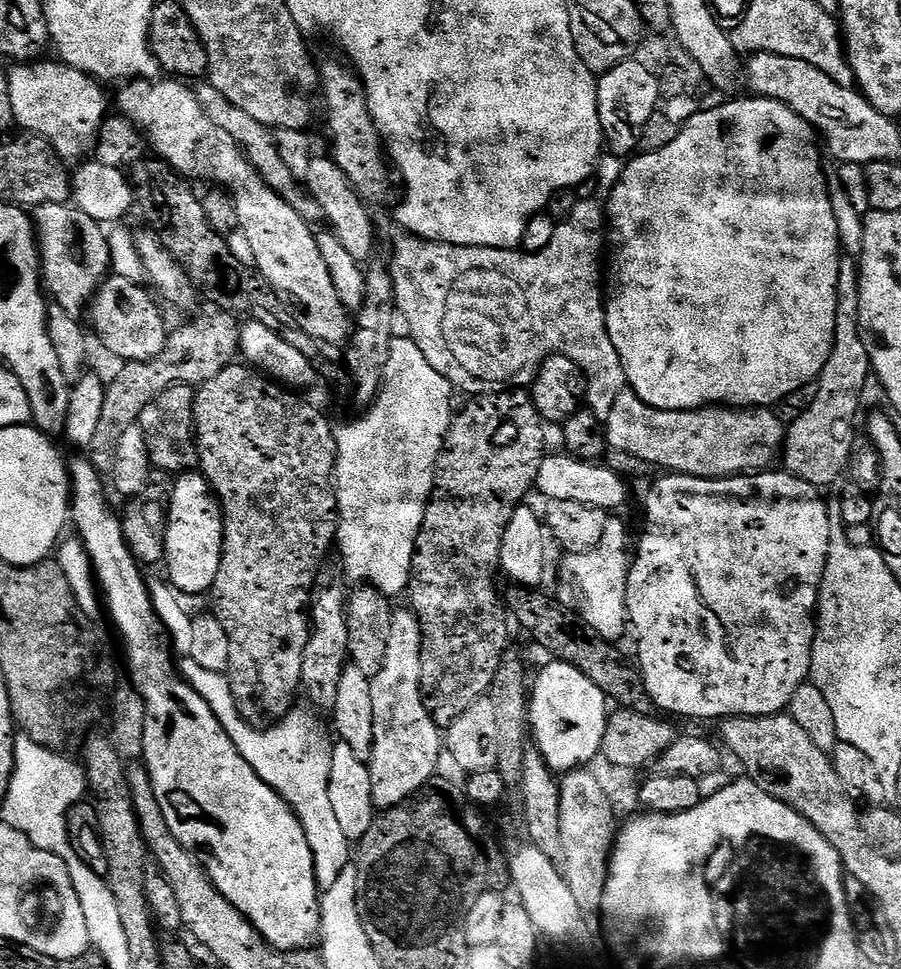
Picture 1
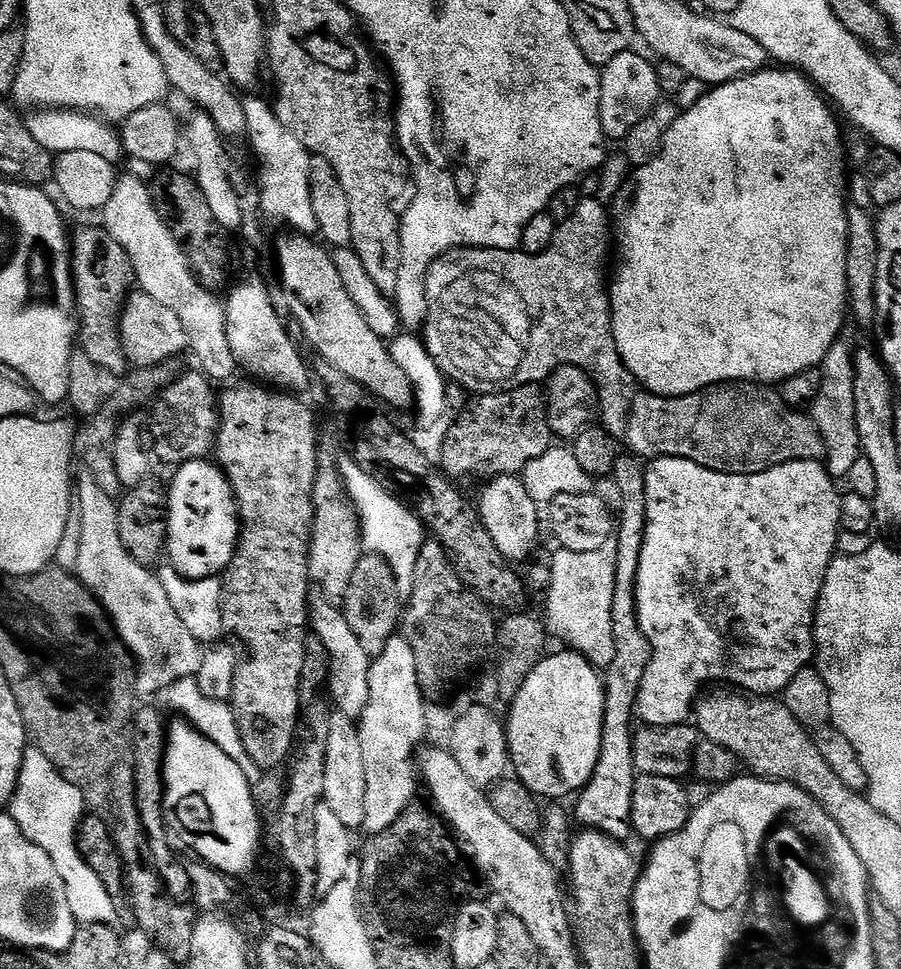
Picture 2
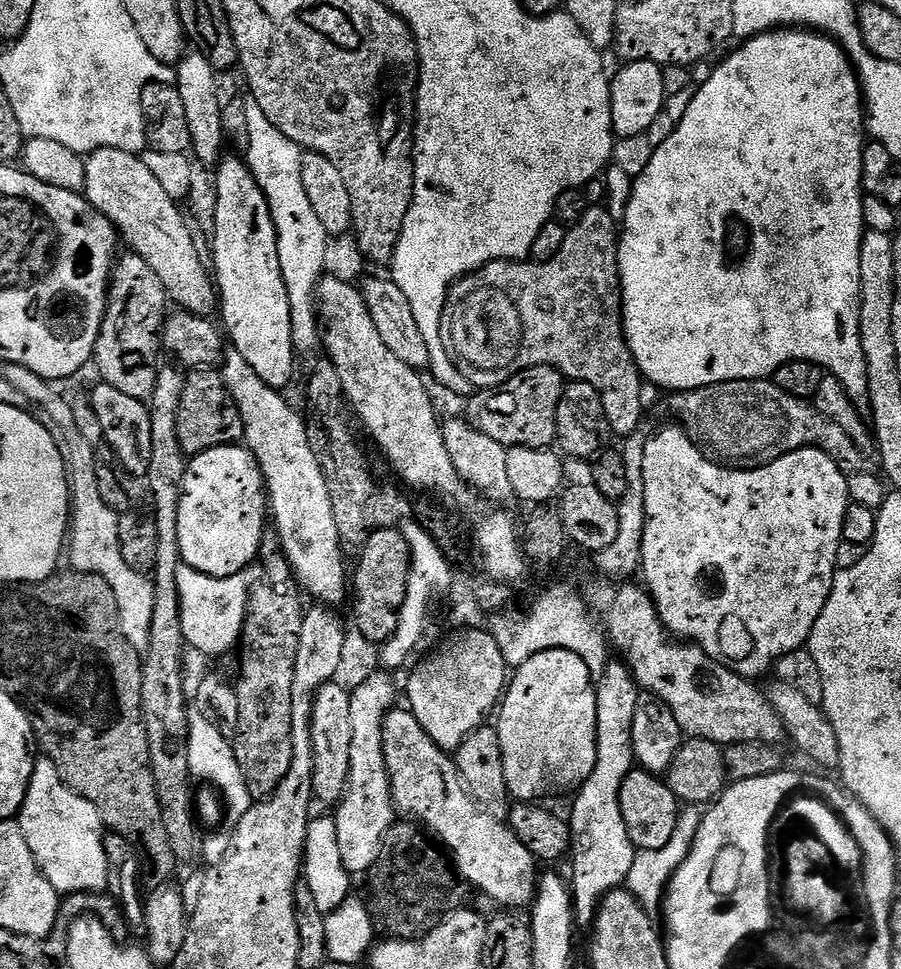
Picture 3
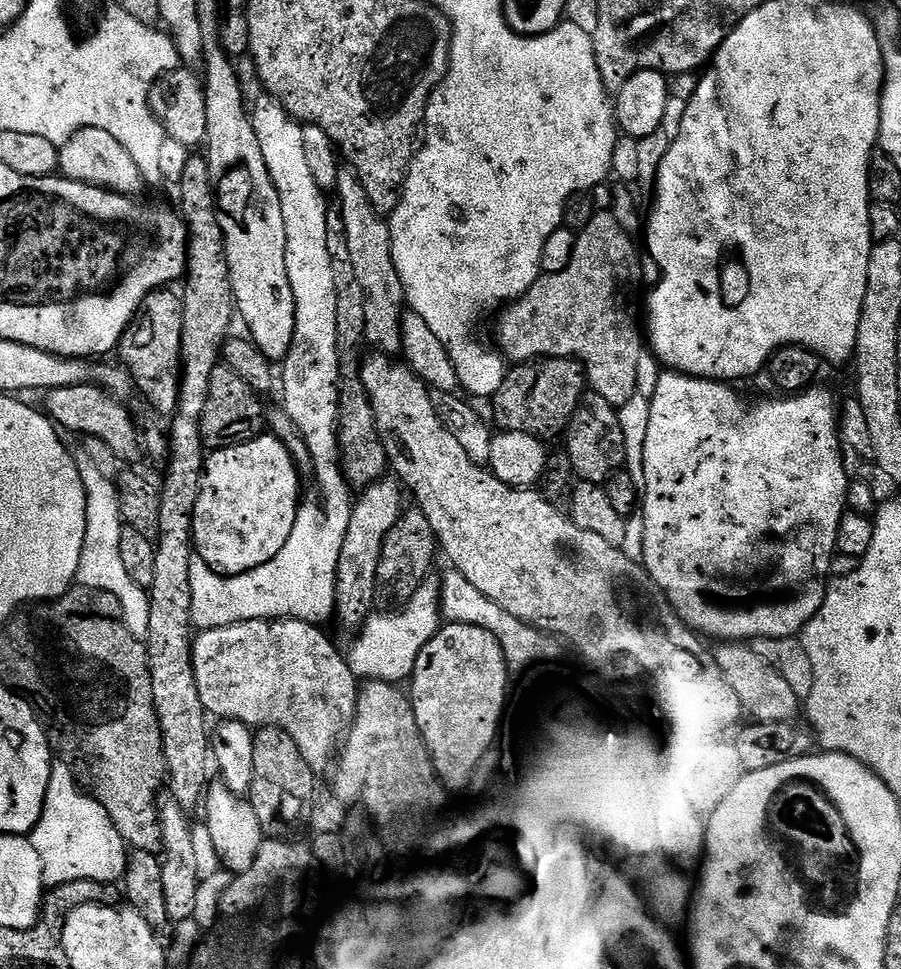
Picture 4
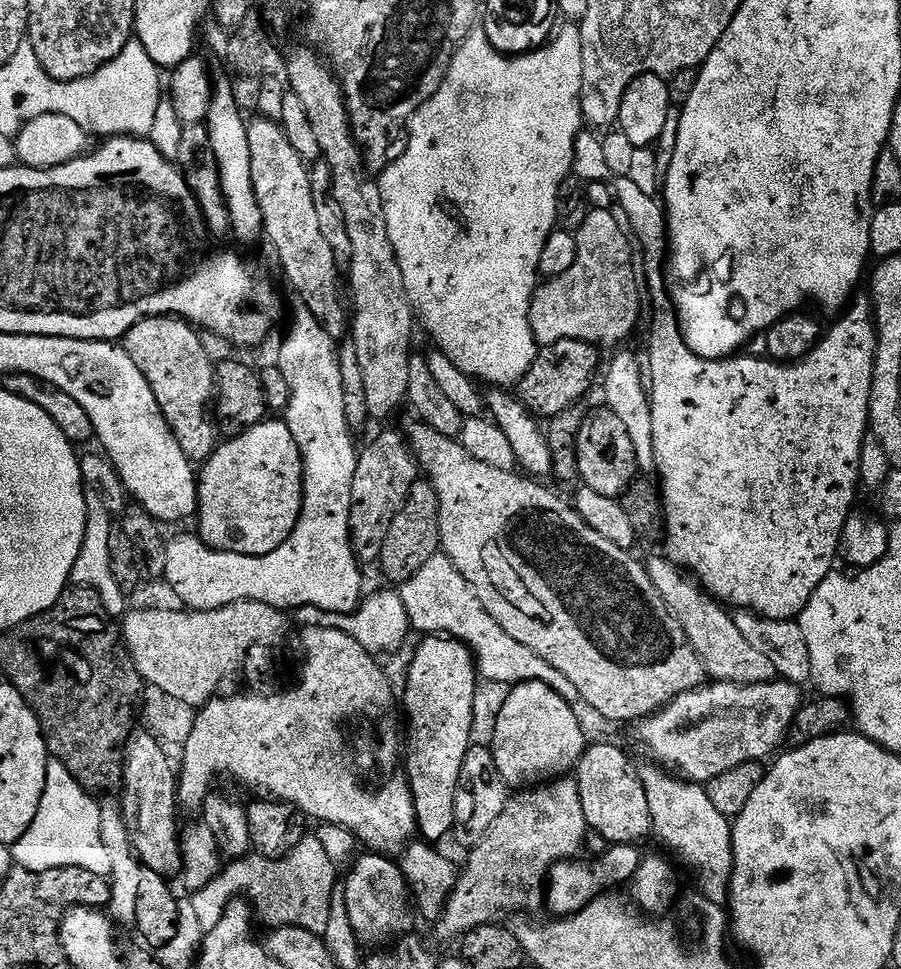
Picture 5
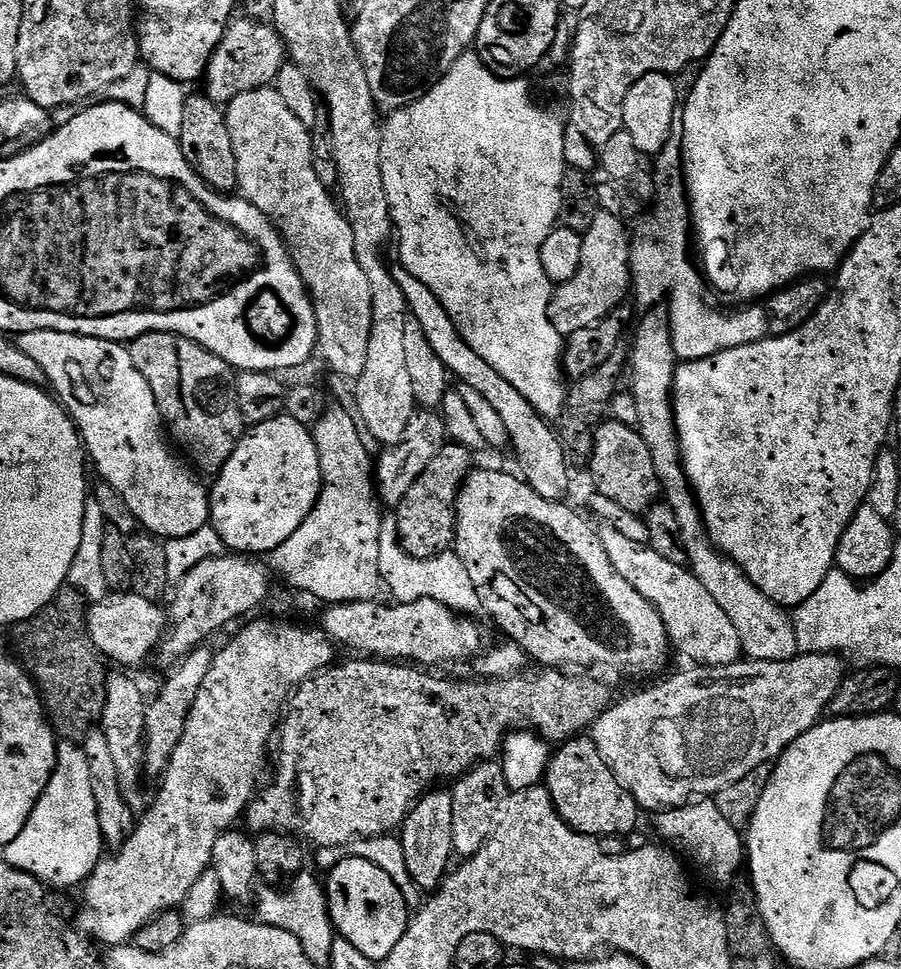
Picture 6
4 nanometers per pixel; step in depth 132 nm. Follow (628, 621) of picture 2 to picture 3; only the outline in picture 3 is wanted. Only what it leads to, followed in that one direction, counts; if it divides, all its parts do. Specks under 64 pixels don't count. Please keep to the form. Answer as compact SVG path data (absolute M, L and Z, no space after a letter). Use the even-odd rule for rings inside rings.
M609 659L604 667L604 673L595 681L596 685L596 765L586 778L586 782L580 785L575 793L576 801L572 804L572 818L570 825L572 831L572 844L570 859L572 858L572 878L570 877L571 896L575 907L575 925L584 930L591 929L596 915L600 909L600 899L610 894L615 888L625 887L628 883L630 869L634 867L634 858L637 849L626 830L626 824L622 818L622 806L620 805L620 791L622 782L634 770L637 763L636 751L632 745L632 731L634 730L634 718L638 710L638 702L642 695L642 689L632 677L632 669L627 663L619 659Z

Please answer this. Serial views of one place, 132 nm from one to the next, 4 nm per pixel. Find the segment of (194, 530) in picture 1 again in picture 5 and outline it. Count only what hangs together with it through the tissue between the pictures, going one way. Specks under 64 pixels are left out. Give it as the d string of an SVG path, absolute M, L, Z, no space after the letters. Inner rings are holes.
M265 418L240 436L225 439L210 459L203 461L202 468L204 473L198 476L198 535L211 548L265 556L290 538L304 505L304 460L283 419Z

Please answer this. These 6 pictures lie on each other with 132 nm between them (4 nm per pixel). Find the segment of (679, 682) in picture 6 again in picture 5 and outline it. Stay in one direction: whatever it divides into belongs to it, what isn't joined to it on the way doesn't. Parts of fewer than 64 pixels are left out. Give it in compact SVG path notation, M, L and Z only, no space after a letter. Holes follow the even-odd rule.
M779 678L765 684L708 682L686 694L678 694L659 712L643 717L639 721L640 740L648 747L648 752L656 759L653 761L657 765L679 774L691 783L704 786L718 774L734 770L734 766L742 766L755 760L767 761L767 756L783 740L789 739L792 723L802 703L800 692L801 685L791 684L788 680Z

